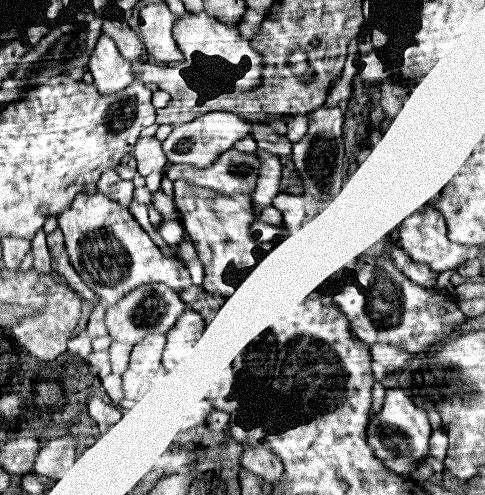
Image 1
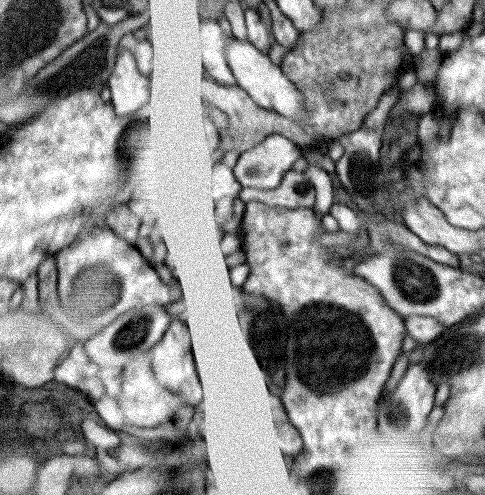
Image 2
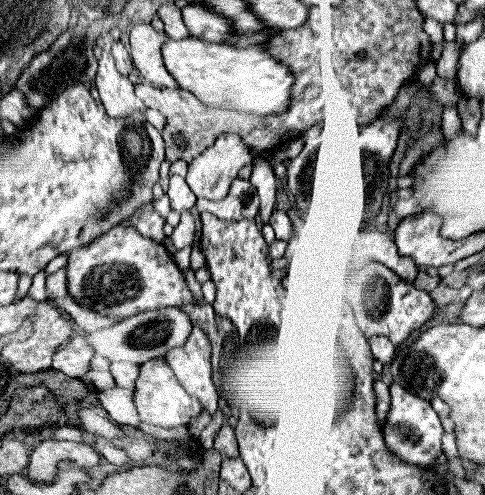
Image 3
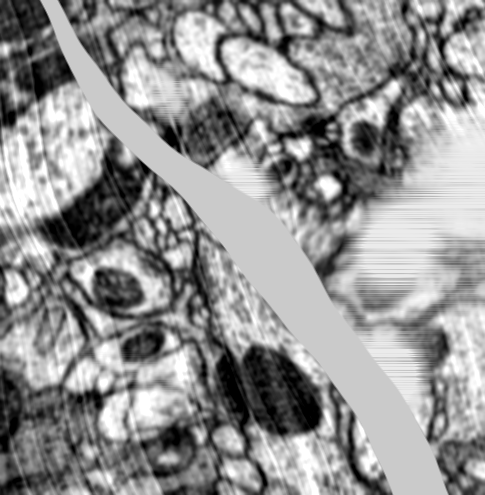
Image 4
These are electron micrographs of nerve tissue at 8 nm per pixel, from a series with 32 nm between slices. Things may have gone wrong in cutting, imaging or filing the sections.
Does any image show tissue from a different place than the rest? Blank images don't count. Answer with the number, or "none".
none

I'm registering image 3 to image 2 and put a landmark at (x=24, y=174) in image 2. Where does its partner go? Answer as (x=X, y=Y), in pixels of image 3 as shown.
(x=34, y=180)

